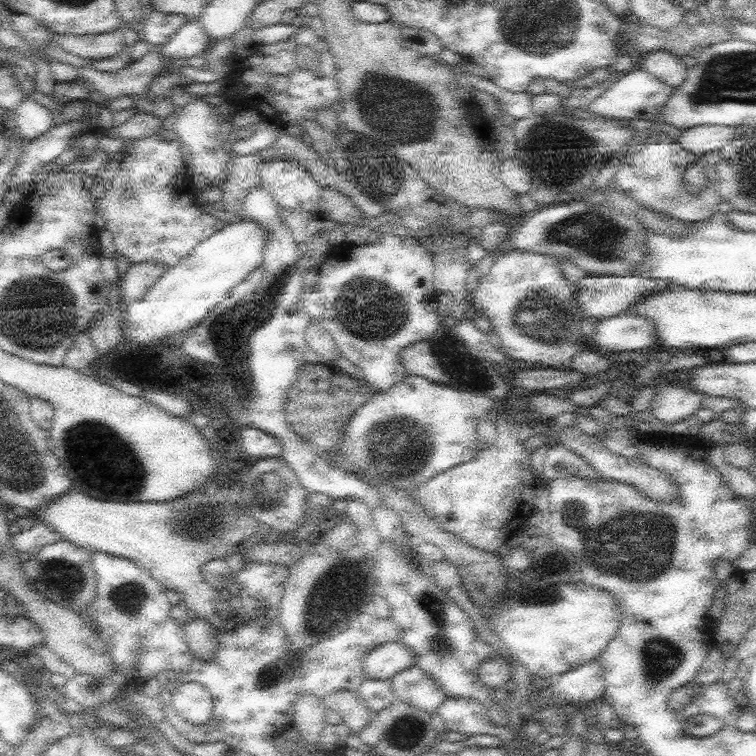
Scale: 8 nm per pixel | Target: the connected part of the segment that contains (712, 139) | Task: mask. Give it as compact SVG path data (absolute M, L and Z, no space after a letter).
M701 126L701 128L689 128L681 134L677 140L681 148L685 148L689 154L705 156L711 150L719 150L725 144L729 144L735 138L735 130L739 128L719 128L719 126Z

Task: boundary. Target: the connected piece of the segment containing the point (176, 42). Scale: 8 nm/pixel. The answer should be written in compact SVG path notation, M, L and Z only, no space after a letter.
M193 18L189 20L185 26L181 26L181 30L177 30L167 44L163 46L155 46L153 52L161 52L165 58L191 58L191 56L201 56L207 48L207 42L211 42L213 46L213 40L207 38L205 34L205 28L201 24L199 18Z

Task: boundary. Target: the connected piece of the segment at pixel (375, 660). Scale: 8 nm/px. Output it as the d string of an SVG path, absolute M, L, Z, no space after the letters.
M399 640L373 648L363 658L363 682L365 680L389 680L397 672L413 666L413 652L407 650Z

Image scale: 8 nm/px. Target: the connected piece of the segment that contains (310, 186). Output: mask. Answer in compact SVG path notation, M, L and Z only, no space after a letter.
M275 156L273 162L269 162L269 166L265 168L265 162L263 162L263 168L261 168L261 184L271 192L271 196L277 200L277 204L287 210L287 212L317 212L319 210L319 192L321 188L317 186L317 180L307 172L307 168L301 168L297 164L291 164L287 158L281 158L281 156Z

